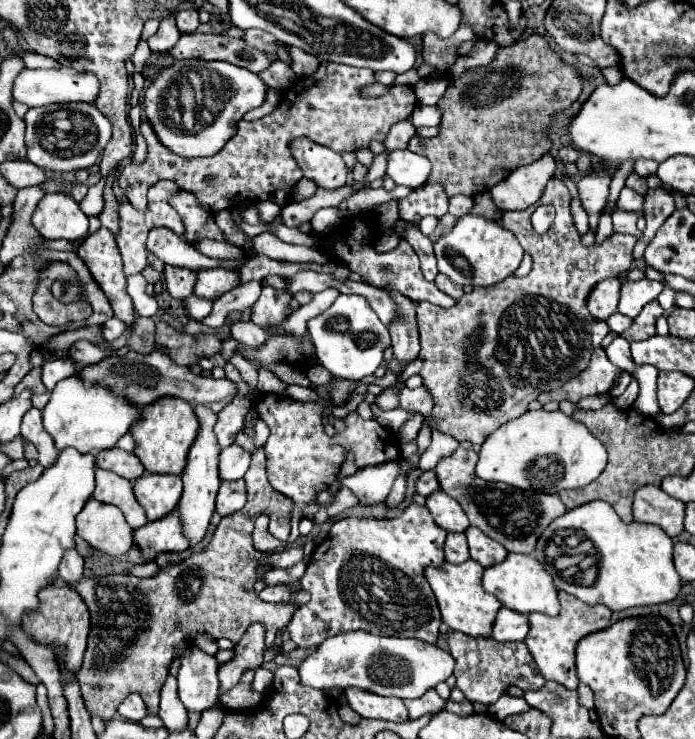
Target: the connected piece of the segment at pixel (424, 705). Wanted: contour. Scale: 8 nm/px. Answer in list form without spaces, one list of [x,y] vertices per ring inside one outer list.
[[[428,690],[424,696],[416,698],[416,700],[404,700],[408,712],[410,712],[410,718],[416,720],[424,714],[436,714],[440,710],[444,710],[444,700],[438,696],[436,690]]]

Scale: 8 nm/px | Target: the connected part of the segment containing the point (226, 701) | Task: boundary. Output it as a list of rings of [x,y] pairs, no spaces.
[[[248,670],[234,688],[220,694],[220,702],[224,706],[242,706],[242,708],[256,706],[262,700],[262,694],[252,690],[252,680],[254,680],[254,672]]]

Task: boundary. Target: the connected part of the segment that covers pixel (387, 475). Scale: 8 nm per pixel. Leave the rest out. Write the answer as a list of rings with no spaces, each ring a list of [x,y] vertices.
[[[406,460],[388,462],[382,466],[364,466],[352,476],[346,476],[342,480],[342,486],[352,490],[360,506],[376,506],[386,500],[396,476],[407,474],[409,471],[410,466]]]

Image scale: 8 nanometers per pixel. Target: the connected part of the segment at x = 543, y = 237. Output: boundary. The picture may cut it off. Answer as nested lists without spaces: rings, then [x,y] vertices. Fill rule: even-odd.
[[[552,178],[546,186],[546,192],[536,202],[536,206],[516,212],[504,212],[502,226],[512,230],[524,252],[528,252],[534,260],[532,272],[528,276],[524,278],[510,276],[494,286],[474,288],[470,294],[464,294],[450,310],[444,310],[428,302],[418,302],[416,308],[416,320],[420,330],[418,358],[424,360],[424,366],[420,368],[418,376],[422,378],[424,388],[430,392],[434,400],[434,408],[430,416],[424,420],[424,424],[430,430],[436,428],[444,434],[454,436],[458,442],[470,440],[482,444],[496,428],[500,428],[508,420],[520,418],[528,410],[528,404],[538,398],[538,394],[546,390],[554,390],[572,376],[578,376],[588,366],[592,350],[598,348],[600,342],[610,332],[606,322],[596,320],[588,312],[586,300],[592,288],[600,280],[616,278],[630,270],[632,248],[636,244],[636,238],[614,232],[602,244],[584,246],[574,226],[570,202],[572,196],[568,188],[560,180]],[[542,204],[552,204],[556,208],[556,220],[544,234],[536,234],[530,216]]]

